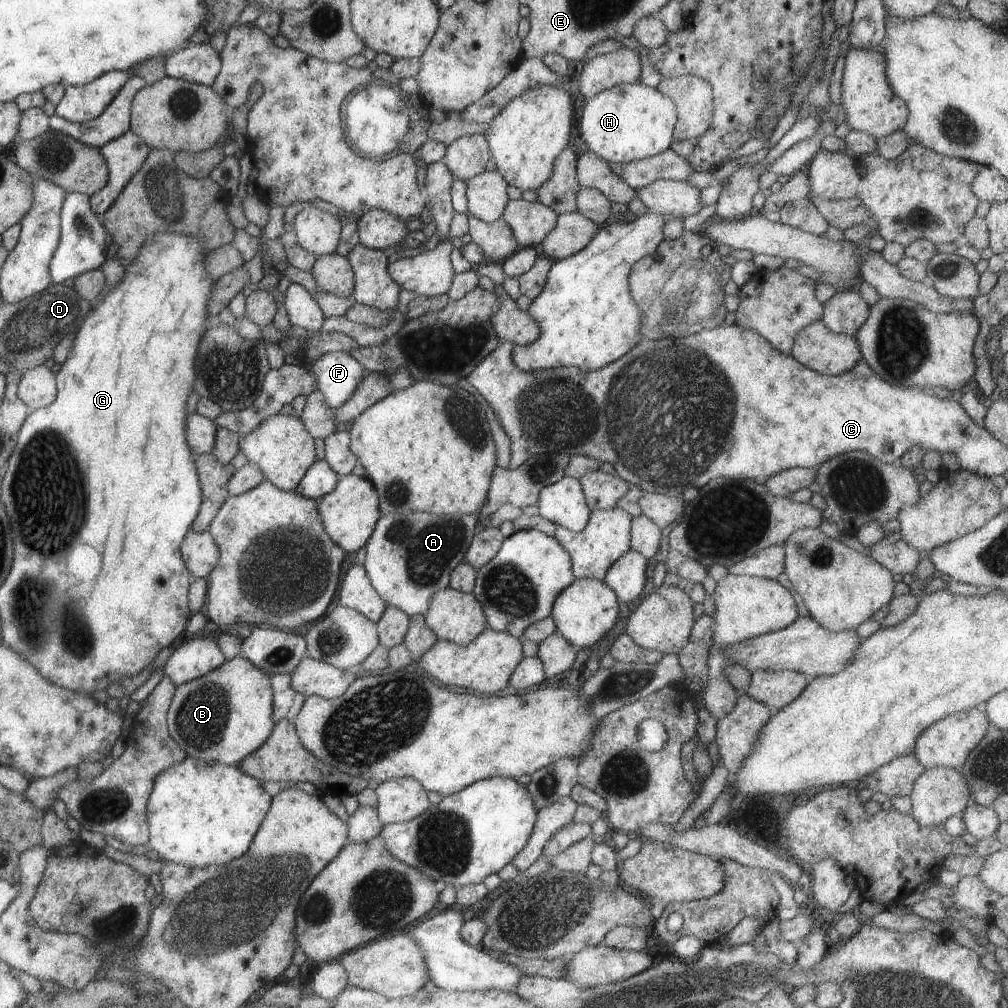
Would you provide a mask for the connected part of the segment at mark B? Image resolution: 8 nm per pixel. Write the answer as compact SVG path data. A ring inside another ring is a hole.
M239 654L225 659L215 670L177 685L165 718L169 736L187 757L237 765L271 734L272 712L270 676Z

